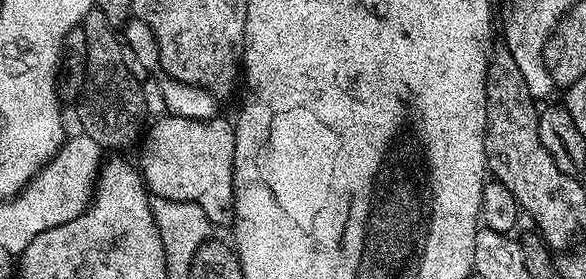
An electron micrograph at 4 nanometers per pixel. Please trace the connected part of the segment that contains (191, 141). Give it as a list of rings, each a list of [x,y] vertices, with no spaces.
[[[163,115],[160,121],[153,121],[138,146],[137,168],[143,174],[144,185],[156,197],[192,201],[205,211],[212,226],[230,226],[235,219],[234,124],[230,120],[222,121],[218,115],[210,119]]]

